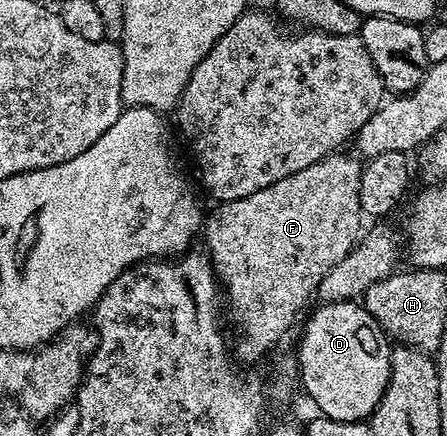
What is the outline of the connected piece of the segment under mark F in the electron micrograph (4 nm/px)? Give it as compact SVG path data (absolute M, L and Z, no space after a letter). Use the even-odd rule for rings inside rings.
M335 151L304 167L304 171L296 171L296 175L288 175L244 199L215 204L211 213L209 210L204 221L204 249L214 266L221 292L225 294L225 304L226 301L230 304L230 313L238 320L242 333L234 350L237 360L256 361L268 352L293 327L298 312L310 296L317 294L318 285L328 271L359 242L364 229L360 207L363 162L354 157L349 157L346 151Z

